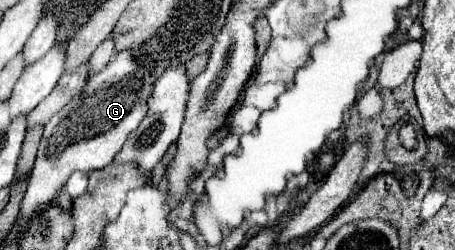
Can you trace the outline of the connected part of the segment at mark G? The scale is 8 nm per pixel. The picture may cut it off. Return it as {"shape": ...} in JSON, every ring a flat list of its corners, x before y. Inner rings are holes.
{"shape":[[130,50,116,52,104,70,92,74,84,84,84,90,80,90,76,98,72,98,58,114,50,118,44,128,26,196,20,204,22,222,18,230,22,230,38,210,46,208,56,198,58,190,76,170,100,170,116,158,128,140,128,134,144,120,154,82,154,74,146,66,138,64]]}

